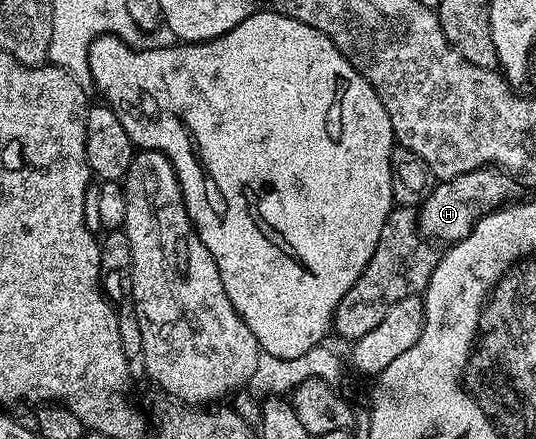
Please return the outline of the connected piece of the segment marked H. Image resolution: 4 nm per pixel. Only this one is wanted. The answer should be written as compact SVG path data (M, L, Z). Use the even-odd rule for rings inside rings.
M486 166L471 170L467 174L459 174L450 180L434 183L433 193L419 206L417 230L430 242L452 246L462 240L487 213L516 201L516 182L518 183L506 169Z

